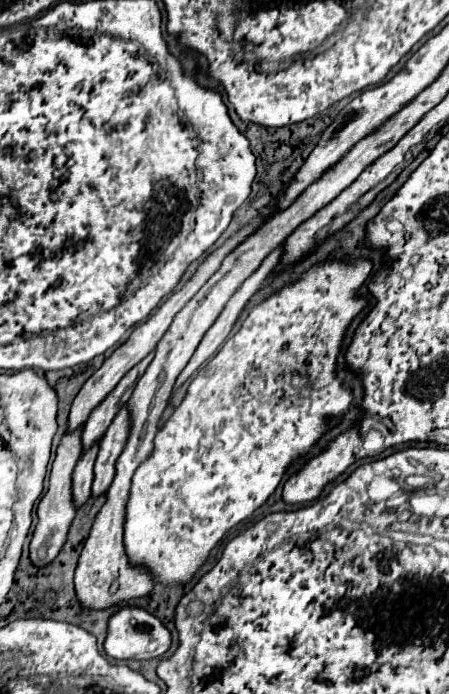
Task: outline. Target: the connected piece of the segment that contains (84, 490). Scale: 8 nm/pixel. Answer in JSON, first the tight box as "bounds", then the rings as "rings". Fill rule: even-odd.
{"bounds":[72,443,98,507],"rings":[[[96,443],[96,447],[90,447],[88,451],[82,453],[82,457],[80,457],[80,461],[78,461],[78,465],[72,473],[72,495],[74,495],[74,505],[76,507],[86,503],[88,497],[90,497],[96,455],[98,455],[98,443]]]}

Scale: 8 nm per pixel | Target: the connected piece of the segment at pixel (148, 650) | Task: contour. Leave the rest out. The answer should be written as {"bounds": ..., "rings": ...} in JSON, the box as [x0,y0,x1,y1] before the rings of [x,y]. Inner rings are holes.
{"bounds":[104,607,172,661],"rings":[[[126,607],[126,609],[120,609],[114,617],[110,617],[108,637],[106,637],[104,649],[114,659],[122,659],[122,661],[160,659],[170,649],[170,645],[172,645],[172,635],[166,629],[166,625],[144,609]]]}

